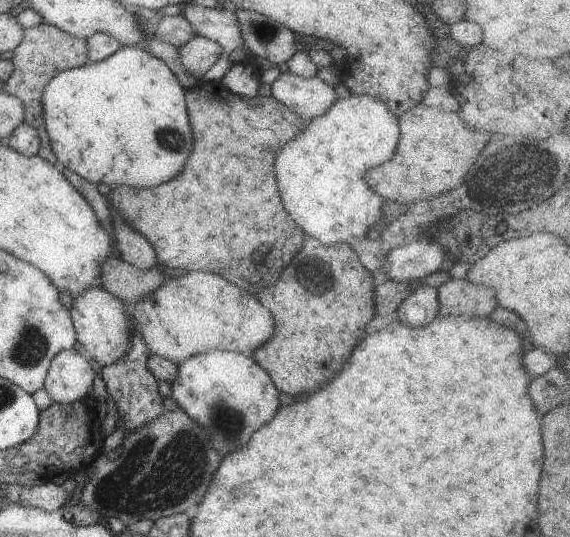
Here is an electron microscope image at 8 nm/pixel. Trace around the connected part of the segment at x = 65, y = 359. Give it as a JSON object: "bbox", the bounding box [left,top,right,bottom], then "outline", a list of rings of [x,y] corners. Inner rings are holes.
{"bbox":[42,348,94,404],"outline":[[[70,348],[50,360],[42,389],[52,401],[71,404],[90,395],[94,376],[88,357]]]}

